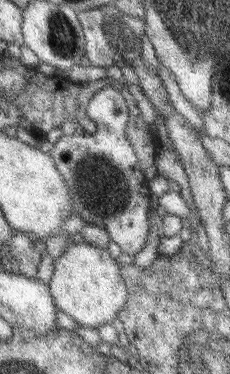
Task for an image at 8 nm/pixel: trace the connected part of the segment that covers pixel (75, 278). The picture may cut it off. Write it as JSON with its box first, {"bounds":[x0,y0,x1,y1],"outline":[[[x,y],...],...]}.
{"bounds":[48,242,127,328],"outline":[[[86,242],[65,247],[61,256],[54,261],[54,274],[48,287],[56,307],[84,328],[111,324],[117,311],[127,301],[127,287],[119,277],[119,267],[109,251]]]}

